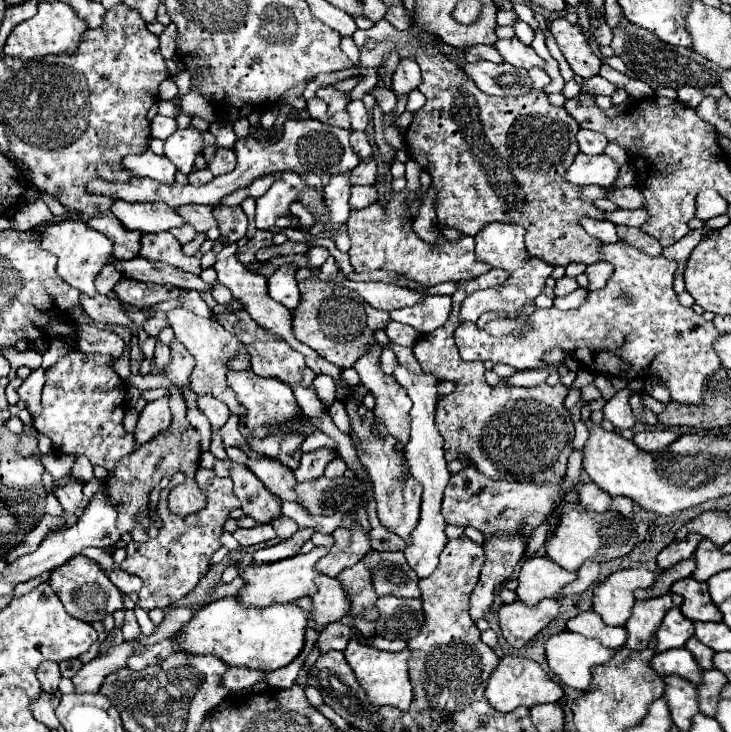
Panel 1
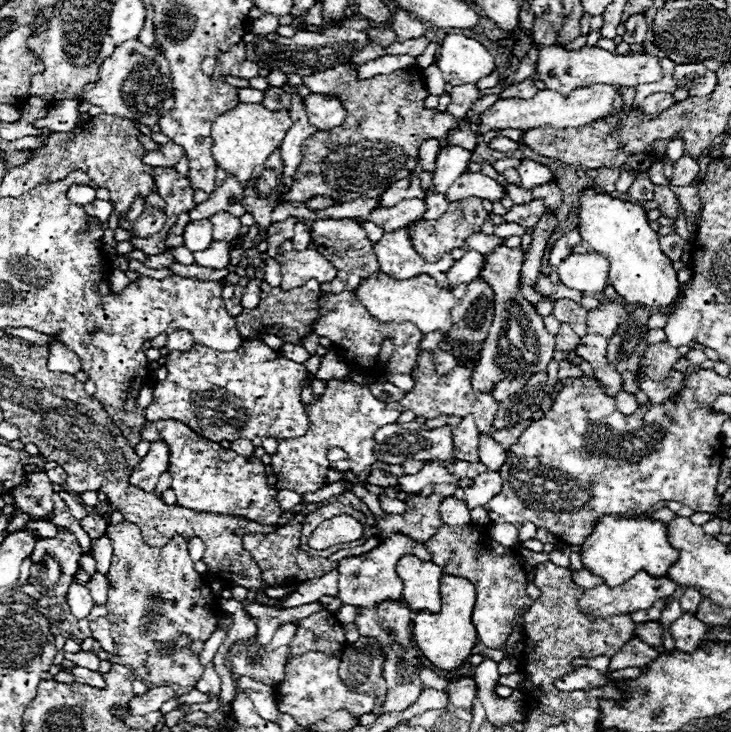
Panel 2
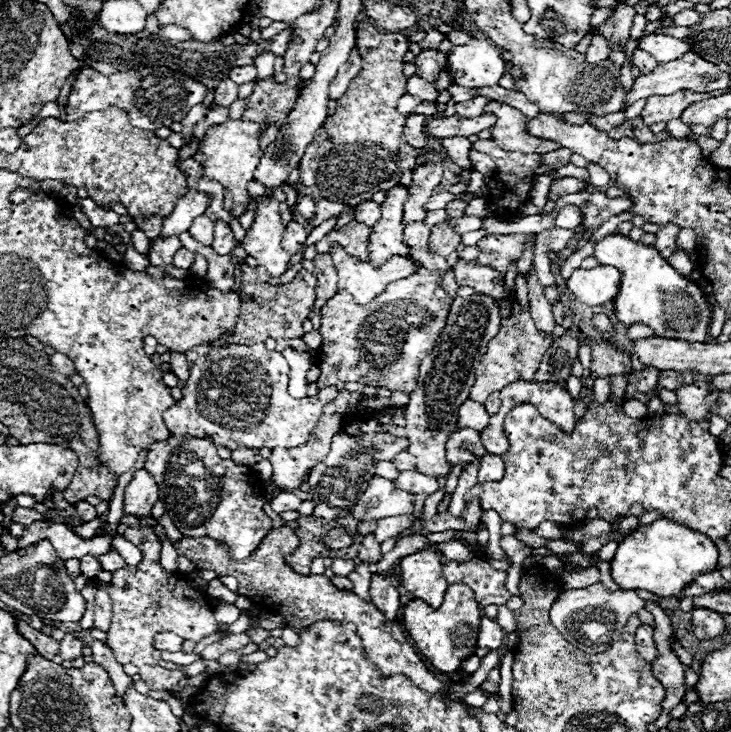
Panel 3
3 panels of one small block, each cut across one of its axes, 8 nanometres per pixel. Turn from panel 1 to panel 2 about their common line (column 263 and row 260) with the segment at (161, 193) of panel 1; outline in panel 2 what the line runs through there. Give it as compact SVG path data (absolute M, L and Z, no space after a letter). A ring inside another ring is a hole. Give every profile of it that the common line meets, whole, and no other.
M164 250L162 254L156 254L156 256L146 256L146 260L142 262L144 266L148 266L148 268L154 268L154 270L158 270L158 268L168 268L168 266L172 266L176 260L174 260L174 256L172 256L172 252L170 250Z

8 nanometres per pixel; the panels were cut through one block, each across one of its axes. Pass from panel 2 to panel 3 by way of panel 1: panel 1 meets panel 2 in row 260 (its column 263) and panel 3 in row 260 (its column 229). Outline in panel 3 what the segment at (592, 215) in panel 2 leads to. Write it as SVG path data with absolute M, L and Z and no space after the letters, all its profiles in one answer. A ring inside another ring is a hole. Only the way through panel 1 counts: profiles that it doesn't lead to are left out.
M610 234L596 242L594 258L604 266L614 266L620 270L620 290L614 300L616 318L630 324L646 324L656 336L676 338L686 342L704 342L708 326L712 320L712 306L704 292L682 274L678 274L654 246L646 246L630 240L628 236Z

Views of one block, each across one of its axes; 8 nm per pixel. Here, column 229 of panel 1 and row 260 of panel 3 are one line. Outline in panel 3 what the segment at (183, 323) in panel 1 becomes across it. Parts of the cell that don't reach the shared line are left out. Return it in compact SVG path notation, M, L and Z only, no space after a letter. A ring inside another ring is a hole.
M332 244L328 254L336 266L338 288L350 292L356 304L368 304L386 288L386 284L394 282L394 278L406 278L416 270L416 266L404 256L388 258L388 262L374 268L372 262L362 262L346 254L340 244Z

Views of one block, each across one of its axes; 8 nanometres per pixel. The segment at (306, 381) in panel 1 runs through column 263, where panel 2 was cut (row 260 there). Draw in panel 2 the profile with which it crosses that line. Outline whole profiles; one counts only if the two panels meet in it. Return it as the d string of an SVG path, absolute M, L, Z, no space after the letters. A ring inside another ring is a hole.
M344 218L344 220L318 220L318 222L312 222L312 242L322 244L326 248L332 248L334 256L336 256L336 260L330 260L330 262L336 266L338 278L334 278L332 282L320 286L322 296L324 294L338 294L342 290L352 290L354 292L362 278L368 278L370 274L380 272L376 256L372 254L372 242L368 240L366 232L354 220Z

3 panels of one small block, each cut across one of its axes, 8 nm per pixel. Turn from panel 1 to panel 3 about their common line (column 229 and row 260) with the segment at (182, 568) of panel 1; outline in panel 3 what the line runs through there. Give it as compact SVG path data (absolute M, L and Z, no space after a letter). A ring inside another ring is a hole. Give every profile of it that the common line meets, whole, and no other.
M490 234L484 236L476 246L480 248L478 262L482 266L492 266L498 272L496 282L502 282L510 262L518 260L524 252L526 234Z

